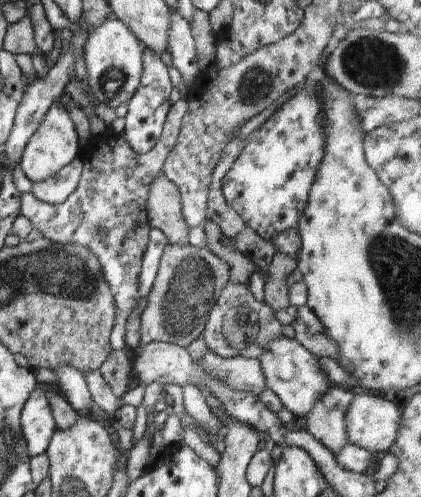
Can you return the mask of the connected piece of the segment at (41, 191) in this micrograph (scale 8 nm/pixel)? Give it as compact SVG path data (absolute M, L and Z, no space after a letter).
M80 156L74 158L66 168L58 170L56 176L52 176L43 182L34 183L31 194L42 202L50 205L60 205L74 193L78 182L82 177L84 162Z

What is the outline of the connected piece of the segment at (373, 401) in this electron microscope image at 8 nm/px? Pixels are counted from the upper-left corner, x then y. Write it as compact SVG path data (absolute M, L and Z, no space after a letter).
M356 394L346 410L346 435L348 443L369 452L389 452L402 426L402 414L394 403L383 396L374 394Z

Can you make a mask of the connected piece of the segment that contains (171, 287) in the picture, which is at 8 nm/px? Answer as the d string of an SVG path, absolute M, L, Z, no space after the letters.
M168 244L164 248L148 304L141 314L140 349L152 342L187 348L205 330L209 313L230 280L230 266L207 248Z

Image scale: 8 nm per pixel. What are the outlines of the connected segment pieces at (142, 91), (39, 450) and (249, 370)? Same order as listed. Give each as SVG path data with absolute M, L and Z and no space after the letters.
M146 47L142 60L144 60L144 72L140 78L140 86L128 102L128 114L124 116L126 127L123 130L123 138L130 144L130 148L138 154L148 153L158 143L166 118L168 118L168 112L172 108L170 95L173 89L169 68L164 65L160 55Z
M38 386L24 404L20 416L22 434L26 438L26 449L31 458L46 452L57 430L46 393Z
M208 350L200 361L206 374L222 380L233 390L252 392L257 397L266 389L260 360L242 356L222 358Z

